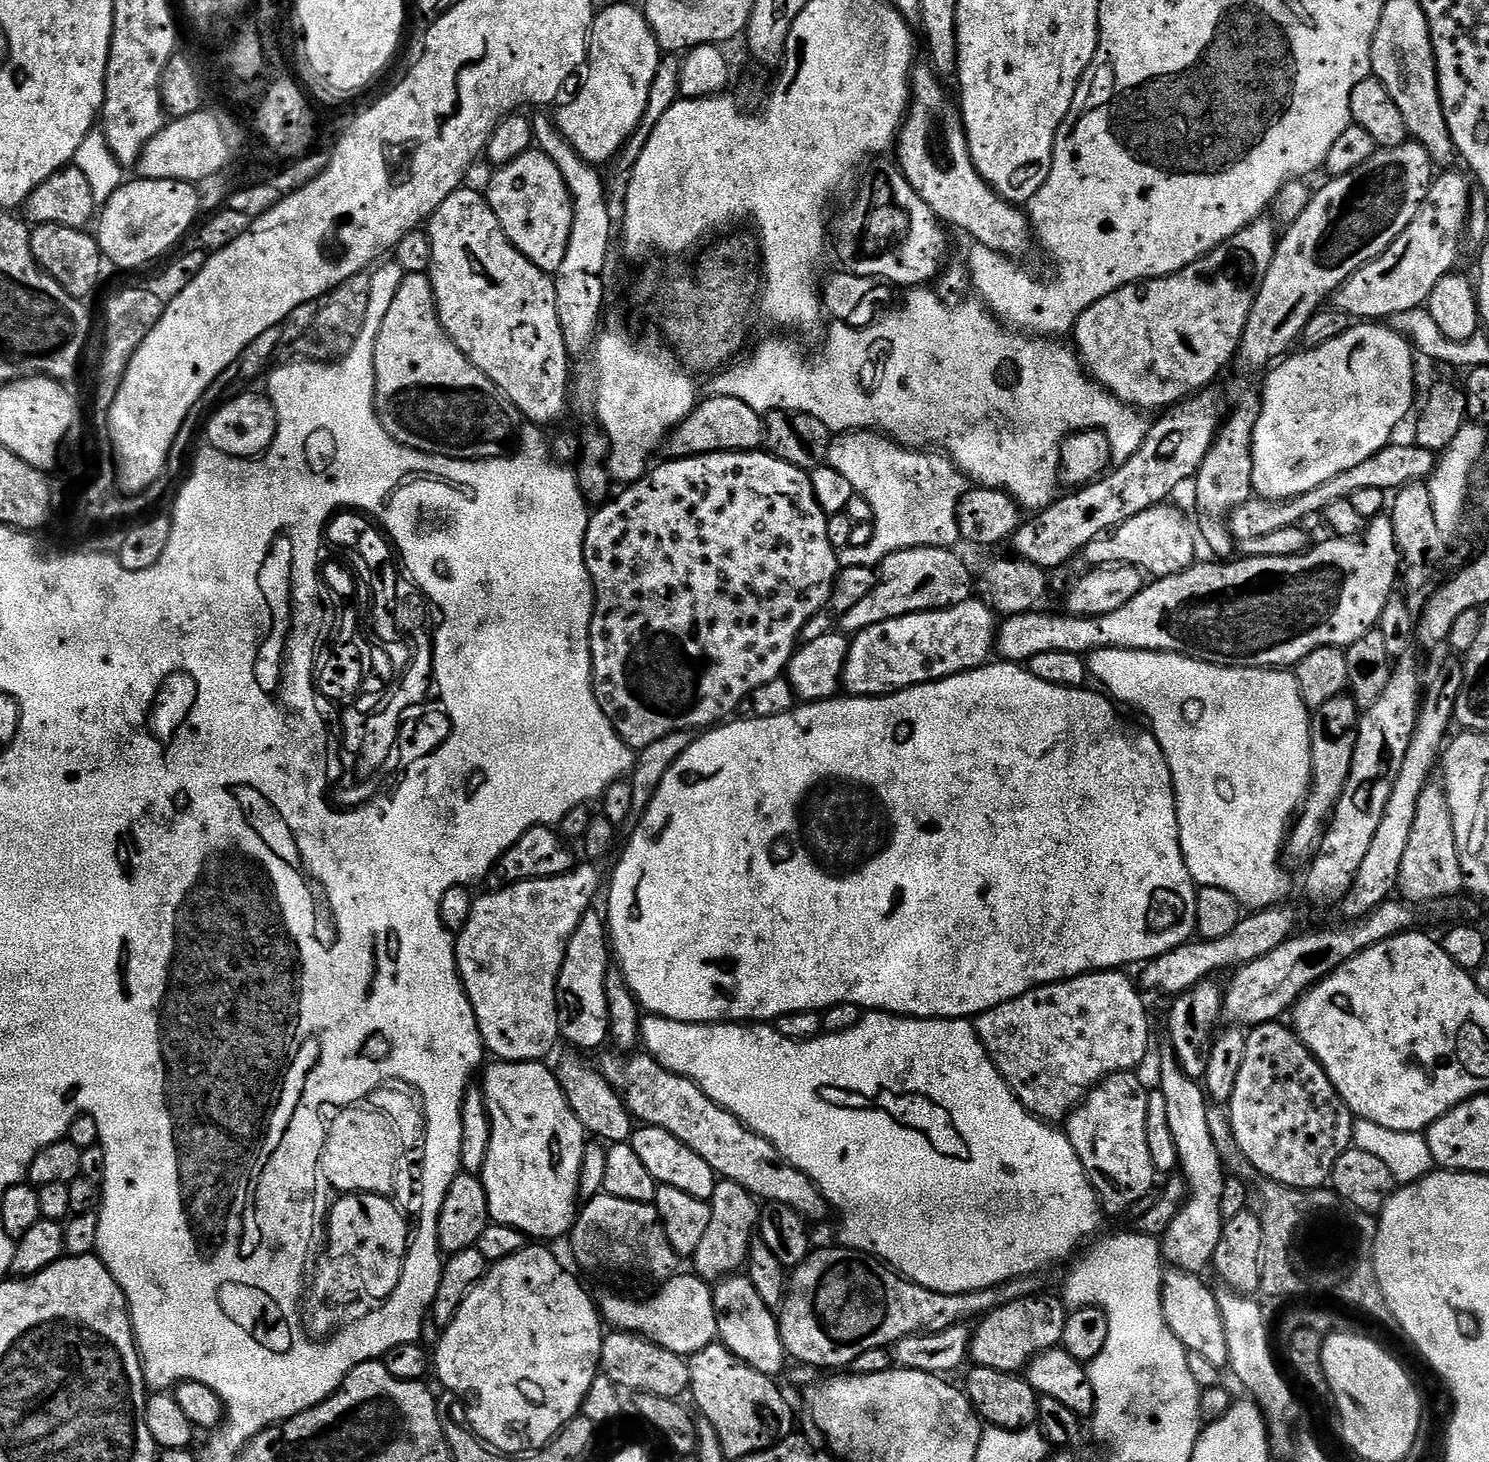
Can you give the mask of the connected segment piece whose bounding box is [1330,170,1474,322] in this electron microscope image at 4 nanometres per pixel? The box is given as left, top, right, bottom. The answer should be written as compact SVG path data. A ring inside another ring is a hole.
M1452 170L1441 171L1444 173L1433 179L1414 222L1398 234L1396 241L1332 293L1335 311L1346 312L1360 322L1380 322L1388 318L1384 316L1400 316L1414 311L1419 304L1427 305L1434 286L1455 269L1452 267L1460 256L1460 239L1465 239L1468 227L1473 181L1463 171L1448 171Z

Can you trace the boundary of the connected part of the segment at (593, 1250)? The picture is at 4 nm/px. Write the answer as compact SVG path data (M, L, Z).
M607 1194L595 1196L579 1209L572 1224L572 1256L592 1272L629 1272L663 1282L677 1275L678 1257L660 1221L655 1203L626 1202Z

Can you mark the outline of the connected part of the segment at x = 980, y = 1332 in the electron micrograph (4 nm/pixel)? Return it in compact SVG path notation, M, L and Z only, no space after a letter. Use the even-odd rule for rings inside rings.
M1037 1294L1022 1302L1010 1302L1010 1306L1002 1306L983 1317L975 1325L976 1332L974 1328L970 1336L971 1363L978 1368L1020 1374L1035 1356L1057 1347L1062 1338L1062 1330L1066 1330L1068 1312L1059 1295L1048 1295Z

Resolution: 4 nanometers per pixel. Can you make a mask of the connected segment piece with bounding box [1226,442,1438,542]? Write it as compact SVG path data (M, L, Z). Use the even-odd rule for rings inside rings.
M1393 442L1386 445L1378 454L1366 458L1366 462L1358 462L1351 470L1346 470L1330 482L1322 482L1322 486L1314 486L1314 490L1306 490L1306 494L1298 494L1289 500L1261 500L1253 498L1242 502L1227 517L1228 529L1232 531L1233 541L1262 538L1266 534L1274 534L1278 530L1286 530L1303 525L1307 516L1319 517L1330 506L1330 502L1351 500L1358 490L1382 490L1386 494L1395 493L1398 488L1405 488L1407 484L1419 484L1427 481L1436 471L1437 453L1426 450L1414 442L1399 444Z

